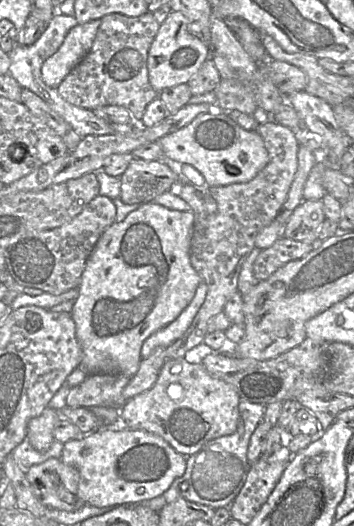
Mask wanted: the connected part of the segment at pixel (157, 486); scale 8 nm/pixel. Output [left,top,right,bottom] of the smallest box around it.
[62,430,187,508]

